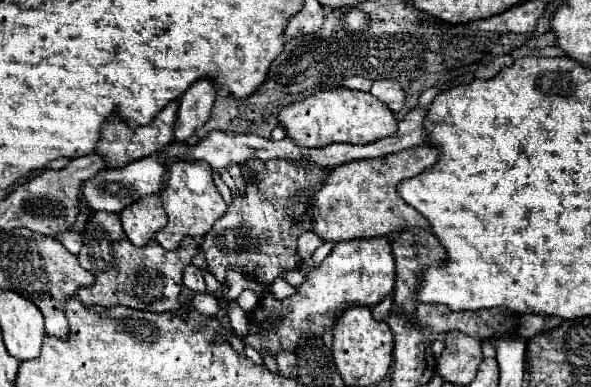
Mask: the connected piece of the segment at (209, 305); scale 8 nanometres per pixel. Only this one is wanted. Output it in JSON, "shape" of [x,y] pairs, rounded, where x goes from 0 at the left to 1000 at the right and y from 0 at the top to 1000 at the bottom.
{"shape":[[[349,755],[349,760],[332,760],[320,793],[337,804],[347,819],[364,819],[371,804],[371,778],[359,760]]]}

